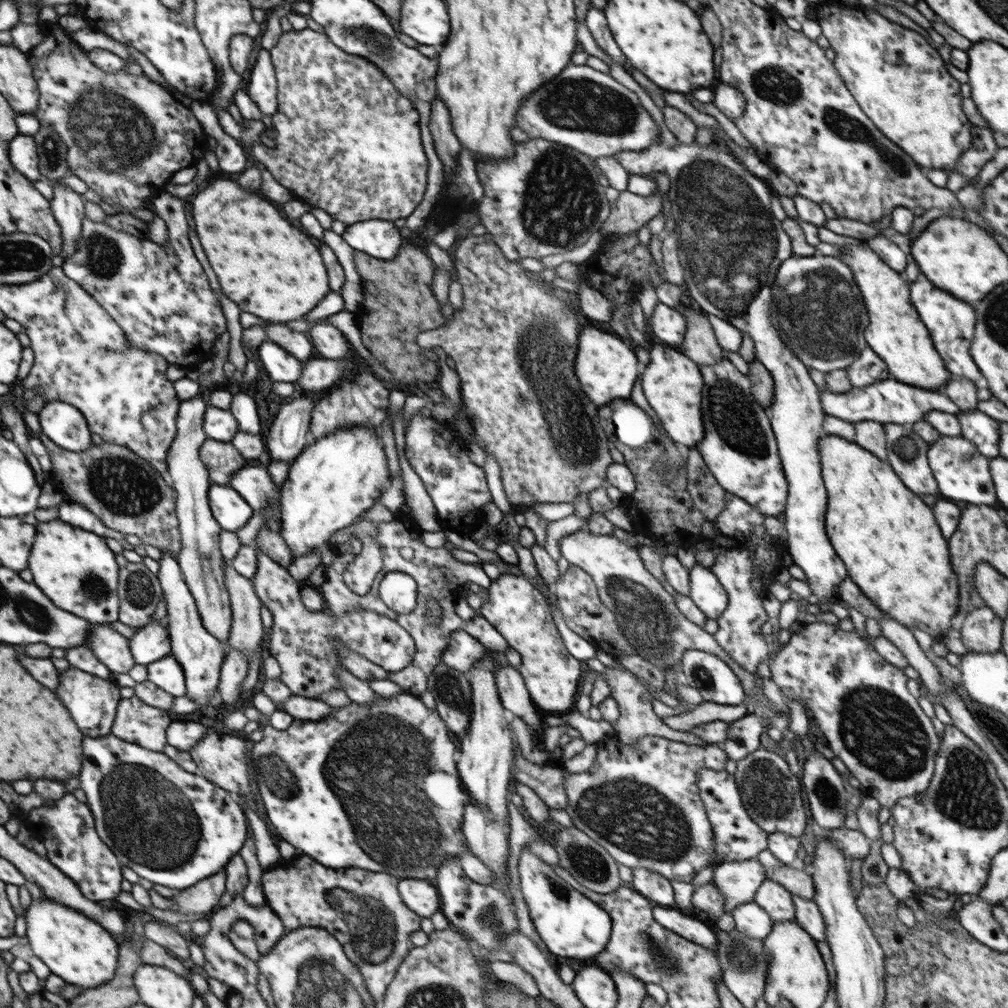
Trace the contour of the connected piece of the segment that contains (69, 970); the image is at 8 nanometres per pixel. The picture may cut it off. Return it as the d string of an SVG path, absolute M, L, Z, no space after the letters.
M46 897L32 900L28 910L24 911L29 944L52 974L84 989L99 987L115 978L119 966L118 944L106 930L102 930L103 925L92 922L79 909L68 908L66 904Z

